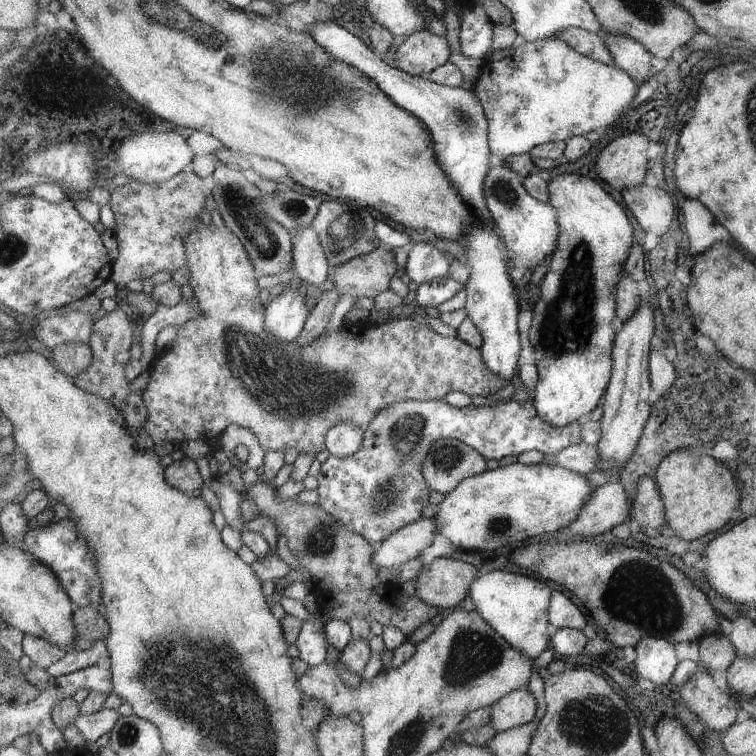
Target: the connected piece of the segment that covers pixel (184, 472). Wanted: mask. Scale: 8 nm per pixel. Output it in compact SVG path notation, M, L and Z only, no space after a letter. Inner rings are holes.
M183 458L175 461L165 468L166 481L177 490L196 493L203 486L203 476L195 460Z

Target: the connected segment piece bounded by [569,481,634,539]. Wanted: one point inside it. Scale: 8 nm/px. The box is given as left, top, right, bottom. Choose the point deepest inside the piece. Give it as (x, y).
(610, 504)

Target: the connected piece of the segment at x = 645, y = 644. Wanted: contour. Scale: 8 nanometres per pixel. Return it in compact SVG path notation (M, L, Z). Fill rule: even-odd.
M646 636L635 647L637 657L633 666L637 668L637 680L653 682L657 686L670 684L677 665L677 650L666 638Z

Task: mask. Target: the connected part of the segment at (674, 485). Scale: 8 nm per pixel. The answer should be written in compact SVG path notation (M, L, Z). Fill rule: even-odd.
M685 448L675 449L662 460L654 478L666 506L668 526L685 540L719 532L741 508L741 490L735 474L709 453L698 456L685 452Z

